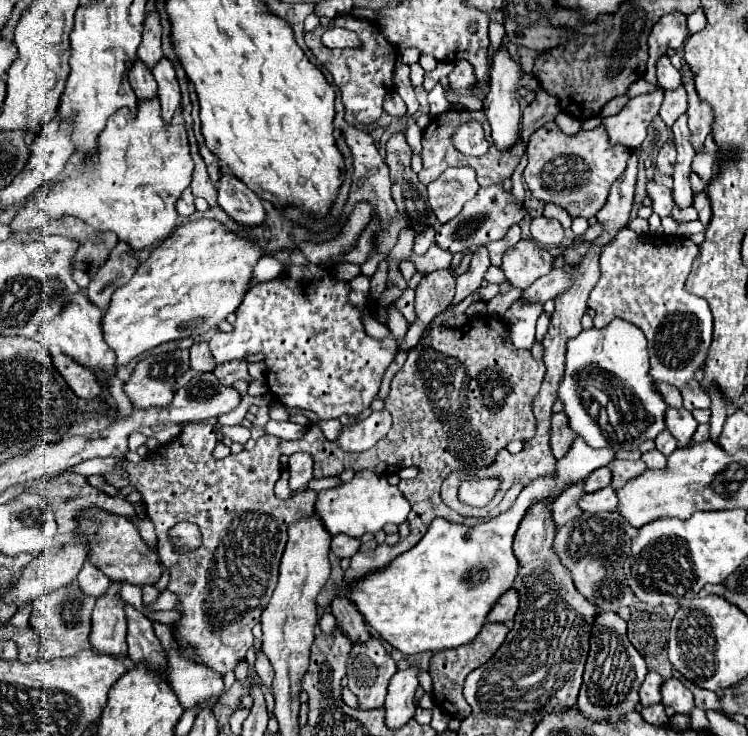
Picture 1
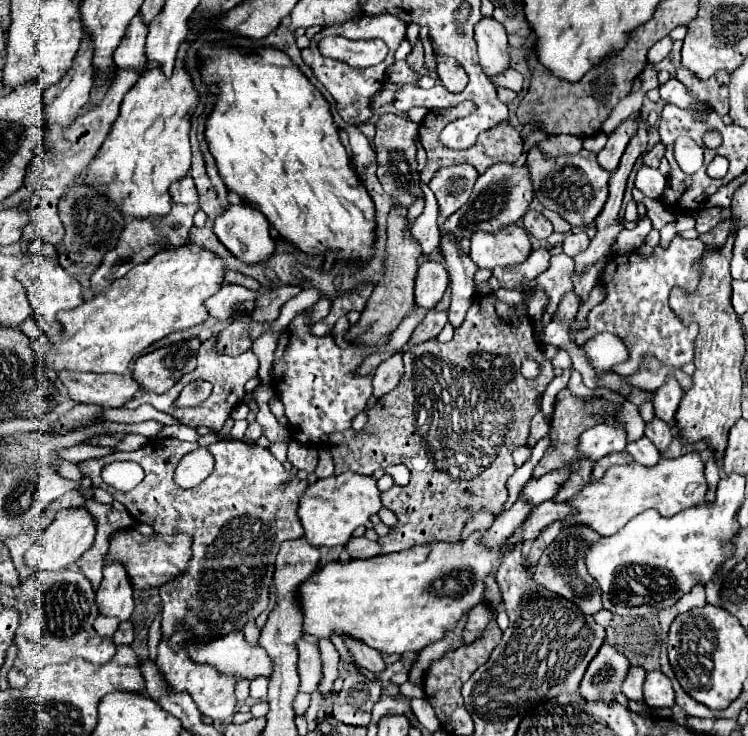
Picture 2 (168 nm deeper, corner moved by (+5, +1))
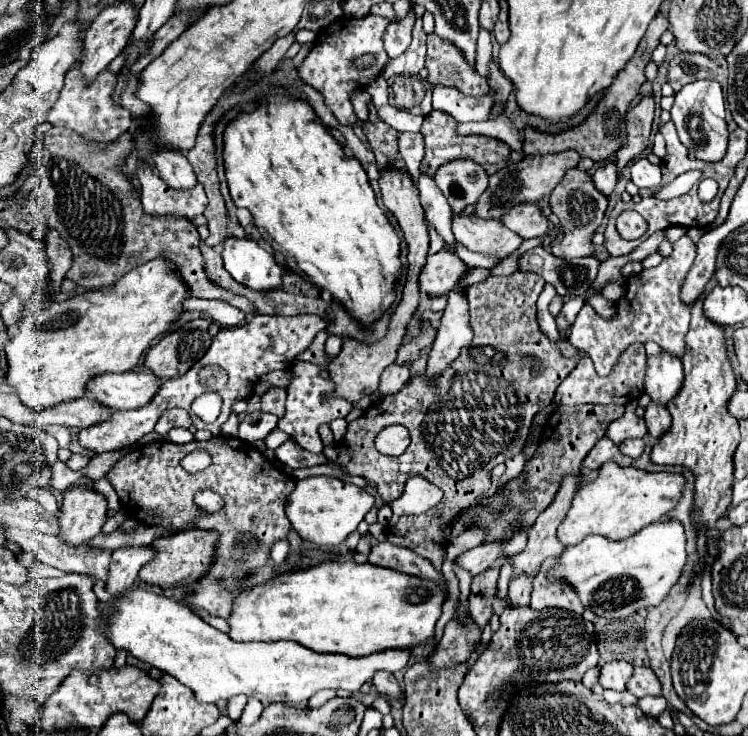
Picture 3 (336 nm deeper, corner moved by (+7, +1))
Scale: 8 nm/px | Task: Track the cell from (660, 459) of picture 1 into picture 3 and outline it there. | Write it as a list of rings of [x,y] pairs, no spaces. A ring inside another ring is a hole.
[[[626,440],[626,442],[620,442],[620,452],[622,454],[628,454],[632,460],[640,458],[642,450],[644,450],[644,440]]]

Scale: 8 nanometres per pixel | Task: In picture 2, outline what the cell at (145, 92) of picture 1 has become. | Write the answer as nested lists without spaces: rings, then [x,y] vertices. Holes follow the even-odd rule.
[[[136,16],[130,26],[128,32],[124,34],[120,46],[114,52],[114,62],[118,68],[126,70],[136,70],[138,74],[144,74],[148,70],[148,58],[144,54],[144,42],[146,42],[146,34],[148,34],[148,26],[140,20],[140,16]]]

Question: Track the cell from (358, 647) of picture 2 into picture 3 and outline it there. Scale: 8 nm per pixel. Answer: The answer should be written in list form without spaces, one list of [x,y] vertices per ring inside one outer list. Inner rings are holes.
[[[378,672],[378,674],[374,676],[372,684],[374,684],[374,688],[376,688],[382,696],[386,696],[388,700],[402,700],[402,698],[404,698],[402,688],[398,686],[396,678],[394,678],[392,674],[388,674],[388,672]]]

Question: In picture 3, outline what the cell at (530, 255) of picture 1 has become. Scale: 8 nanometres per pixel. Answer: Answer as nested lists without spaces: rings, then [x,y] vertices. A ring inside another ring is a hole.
[[[454,214],[452,234],[468,250],[482,254],[492,252],[500,258],[506,258],[522,244],[522,238],[518,238],[518,234],[514,234],[512,230],[506,230],[500,220],[482,220],[476,214]]]

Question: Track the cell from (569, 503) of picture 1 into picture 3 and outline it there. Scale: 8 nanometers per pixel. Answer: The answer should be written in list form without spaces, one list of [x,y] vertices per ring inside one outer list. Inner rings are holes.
[[[528,576],[516,578],[510,582],[506,604],[508,606],[528,606],[530,604],[530,592],[532,592],[532,580]]]

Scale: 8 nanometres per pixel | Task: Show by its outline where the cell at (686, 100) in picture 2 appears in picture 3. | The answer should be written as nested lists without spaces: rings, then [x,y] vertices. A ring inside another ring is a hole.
[[[696,80],[676,92],[676,102],[672,106],[672,122],[676,124],[680,142],[690,148],[690,158],[698,158],[704,162],[720,162],[728,148],[728,128],[726,128],[726,112],[724,112],[724,98],[722,86],[716,80]],[[694,120],[698,120],[698,132],[702,132],[702,140],[694,140]]]

